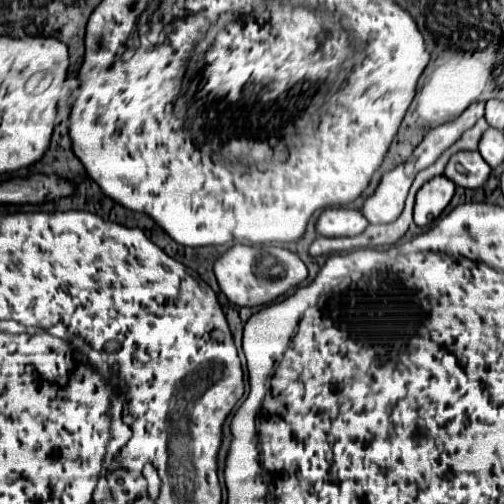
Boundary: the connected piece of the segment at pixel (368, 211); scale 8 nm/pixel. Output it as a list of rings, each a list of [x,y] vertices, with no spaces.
[[[406,165],[388,171],[378,189],[364,201],[362,213],[370,223],[392,223],[400,217],[408,189],[414,181],[414,173],[406,173]]]

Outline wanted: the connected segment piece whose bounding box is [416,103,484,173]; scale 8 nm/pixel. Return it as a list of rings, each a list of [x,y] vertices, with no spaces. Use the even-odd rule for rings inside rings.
[[[472,103],[458,119],[448,121],[426,133],[416,147],[416,173],[430,167],[450,145],[454,145],[464,131],[468,131],[480,117],[484,117],[484,103]]]

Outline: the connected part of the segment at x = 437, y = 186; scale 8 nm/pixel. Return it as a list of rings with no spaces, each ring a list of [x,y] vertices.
[[[440,175],[436,179],[430,179],[416,195],[416,205],[414,205],[414,223],[418,227],[428,227],[432,225],[440,213],[446,209],[454,195],[456,185]]]

